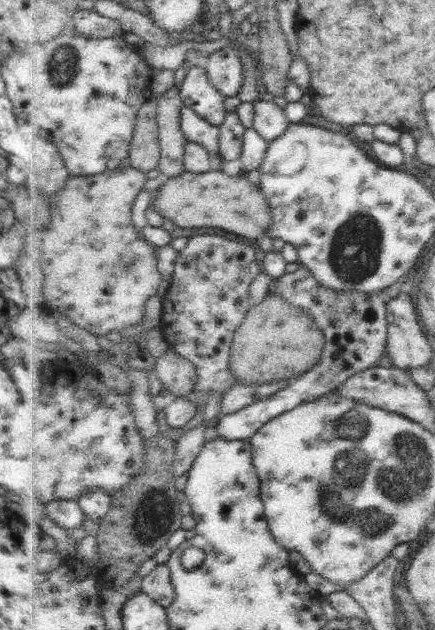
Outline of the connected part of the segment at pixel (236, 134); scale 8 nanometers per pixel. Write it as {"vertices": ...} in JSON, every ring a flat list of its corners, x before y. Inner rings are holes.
{"vertices":[[237,110,228,112,226,122,220,128,222,129,221,163,238,159,242,160,244,155,244,141,248,128,243,125,243,121,241,121]]}

